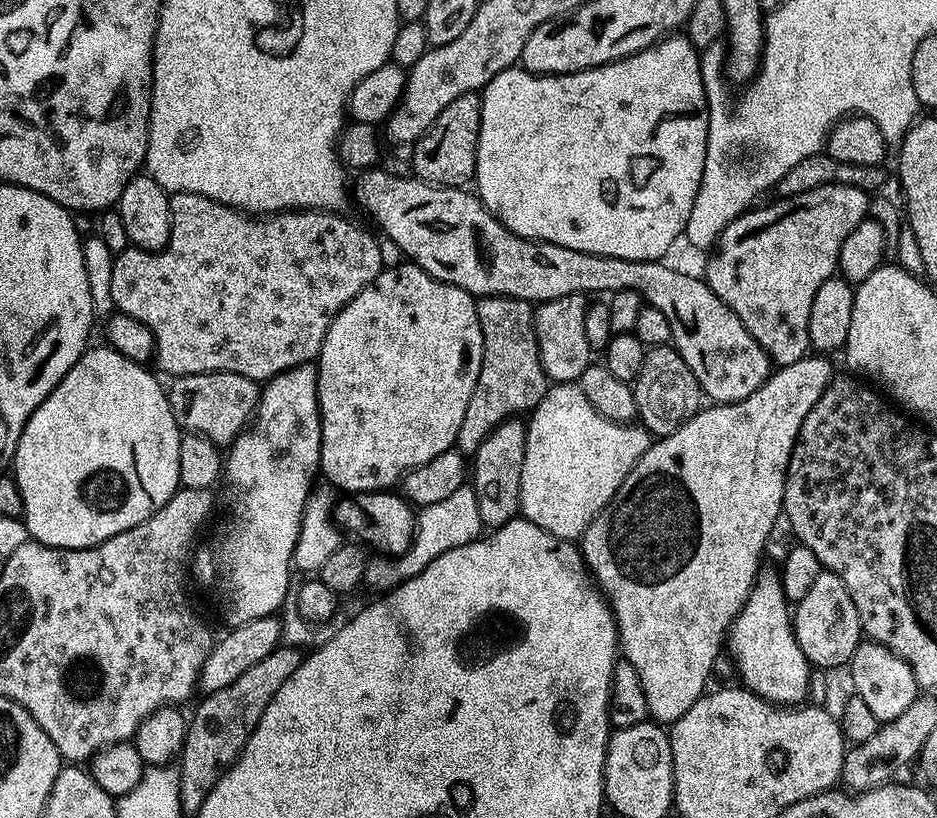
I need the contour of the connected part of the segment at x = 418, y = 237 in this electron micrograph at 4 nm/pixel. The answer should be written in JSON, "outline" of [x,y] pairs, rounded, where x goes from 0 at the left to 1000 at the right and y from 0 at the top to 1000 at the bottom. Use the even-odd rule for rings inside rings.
{"outline":[[[402,203],[396,208],[388,208],[383,211],[384,215],[380,220],[380,244],[390,254],[391,258],[397,263],[397,269],[411,284],[413,292],[422,298],[427,304],[428,309],[439,322],[443,323],[451,333],[457,333],[465,342],[471,342],[477,347],[489,350],[493,355],[497,355],[505,364],[513,362],[547,362],[554,367],[562,367],[571,369],[573,373],[582,372],[584,367],[591,364],[600,364],[604,359],[617,359],[622,357],[624,359],[633,359],[632,357],[645,357],[644,359],[652,359],[660,355],[677,355],[682,357],[687,363],[687,370],[693,377],[698,379],[707,379],[707,384],[711,388],[711,394],[715,394],[715,408],[717,410],[715,421],[720,425],[721,432],[728,438],[728,443],[732,443],[732,447],[736,447],[736,457],[741,457],[741,462],[745,467],[748,480],[752,485],[756,484],[757,490],[765,494],[782,494],[789,489],[800,487],[800,482],[805,482],[809,476],[814,472],[820,461],[826,454],[825,441],[822,439],[820,430],[808,416],[801,411],[796,402],[792,389],[788,389],[788,384],[783,384],[783,379],[779,379],[779,374],[775,374],[775,369],[771,369],[771,364],[766,364],[766,359],[762,359],[762,355],[758,355],[755,341],[743,337],[737,337],[734,333],[725,333],[721,328],[716,328],[715,324],[709,323],[713,320],[693,320],[689,318],[673,318],[672,315],[655,315],[654,313],[644,313],[642,311],[630,311],[621,306],[613,306],[608,301],[596,301],[591,296],[583,296],[582,293],[564,293],[560,289],[549,286],[541,279],[534,269],[530,269],[524,259],[518,254],[511,238],[505,237],[504,240],[494,229],[490,230],[472,230],[464,225],[456,225],[454,220],[447,218],[439,218],[434,220],[431,215],[417,215],[414,210],[409,210],[409,204]]]}

